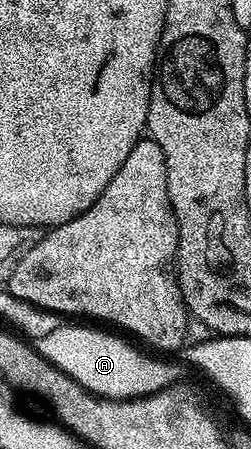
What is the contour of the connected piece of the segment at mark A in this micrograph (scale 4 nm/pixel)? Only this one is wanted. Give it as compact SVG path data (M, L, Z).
M62 323L52 333L36 340L35 348L90 393L110 400L132 400L157 393L182 380L183 369L177 362L149 357L125 340L91 327Z

